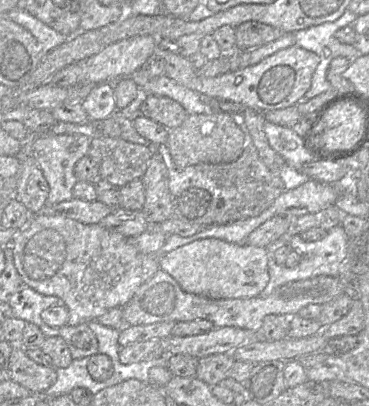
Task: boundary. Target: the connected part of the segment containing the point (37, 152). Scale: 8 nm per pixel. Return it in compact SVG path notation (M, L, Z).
M48 133L30 137L30 154L36 159L48 185L47 204L53 205L73 199L73 188L78 182L74 173L75 164L88 155L91 138L82 134Z

